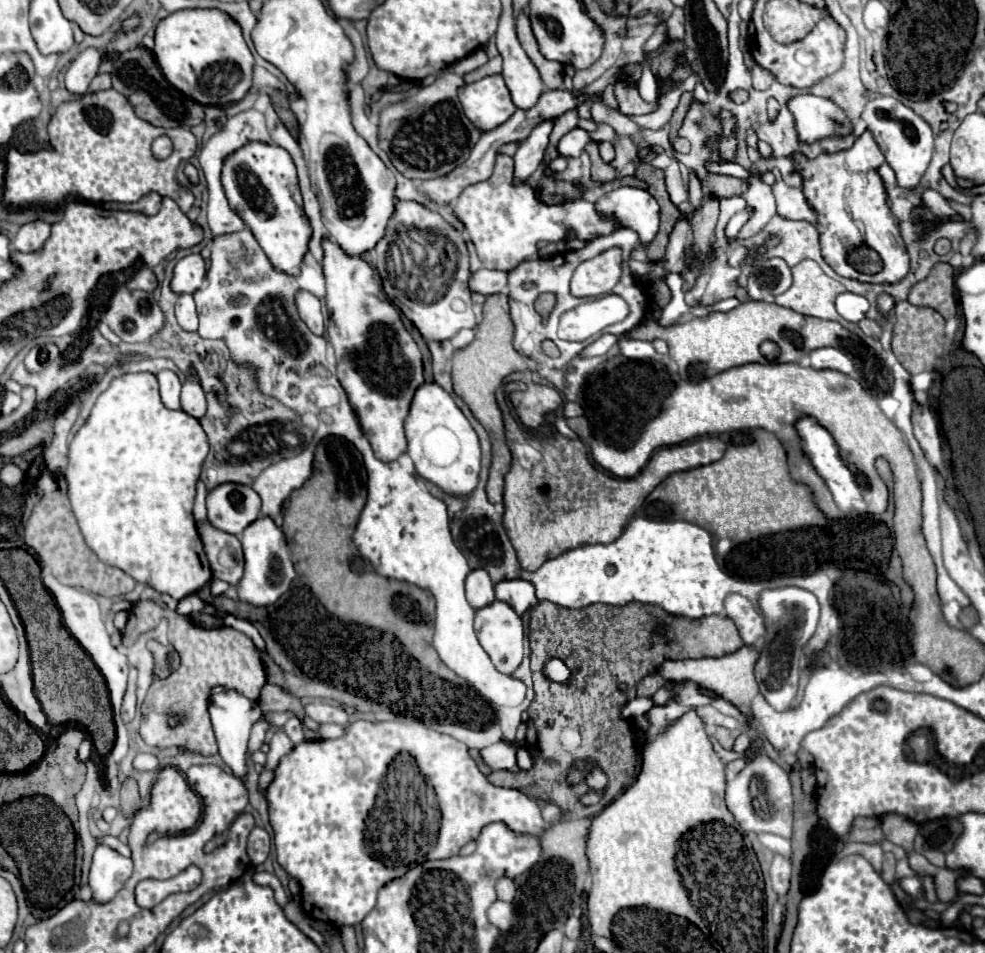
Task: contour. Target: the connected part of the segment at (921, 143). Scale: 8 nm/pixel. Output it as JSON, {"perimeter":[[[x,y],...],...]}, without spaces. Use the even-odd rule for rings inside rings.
{"perimeter":[[[873,97],[867,101],[861,119],[867,123],[867,131],[871,131],[879,149],[885,155],[885,161],[897,175],[899,187],[915,187],[919,185],[931,155],[933,155],[933,131],[931,127],[909,107],[899,103],[893,97]]]}

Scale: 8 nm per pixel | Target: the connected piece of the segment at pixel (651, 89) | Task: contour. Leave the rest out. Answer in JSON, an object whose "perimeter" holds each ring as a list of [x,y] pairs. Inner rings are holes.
{"perimeter":[[[647,65],[643,69],[643,77],[641,77],[641,83],[639,83],[639,95],[647,103],[655,103],[657,97],[659,97],[657,95],[657,81],[655,81],[655,77],[653,77],[653,73]]]}

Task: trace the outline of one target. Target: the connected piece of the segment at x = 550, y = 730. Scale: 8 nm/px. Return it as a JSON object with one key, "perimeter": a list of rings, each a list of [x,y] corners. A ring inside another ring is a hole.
{"perimeter":[[[539,601],[531,609],[529,641],[535,699],[529,707],[527,749],[535,765],[529,771],[505,775],[505,779],[499,779],[499,771],[493,771],[487,779],[493,785],[515,787],[537,799],[549,799],[565,813],[577,817],[595,817],[635,783],[639,739],[629,719],[621,717],[621,709],[637,697],[637,681],[657,673],[663,659],[723,657],[743,647],[735,623],[725,615],[701,619],[671,617],[655,605],[637,601],[619,607],[595,603],[585,609],[565,609],[549,601]],[[657,625],[665,625],[663,637],[653,635]],[[551,657],[559,657],[571,669],[571,681],[567,685],[543,679],[541,669]],[[621,683],[627,685],[627,691],[619,689]],[[579,761],[601,769],[609,779],[597,805],[583,805],[579,799],[589,789],[567,781],[569,769]]]}

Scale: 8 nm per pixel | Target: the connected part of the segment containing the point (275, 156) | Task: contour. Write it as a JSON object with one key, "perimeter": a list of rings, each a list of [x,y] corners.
{"perimeter":[[[251,141],[227,157],[223,163],[223,189],[231,209],[253,231],[255,239],[271,259],[273,267],[285,273],[299,273],[299,263],[311,239],[311,225],[303,213],[303,201],[297,185],[291,155],[279,145]]]}

